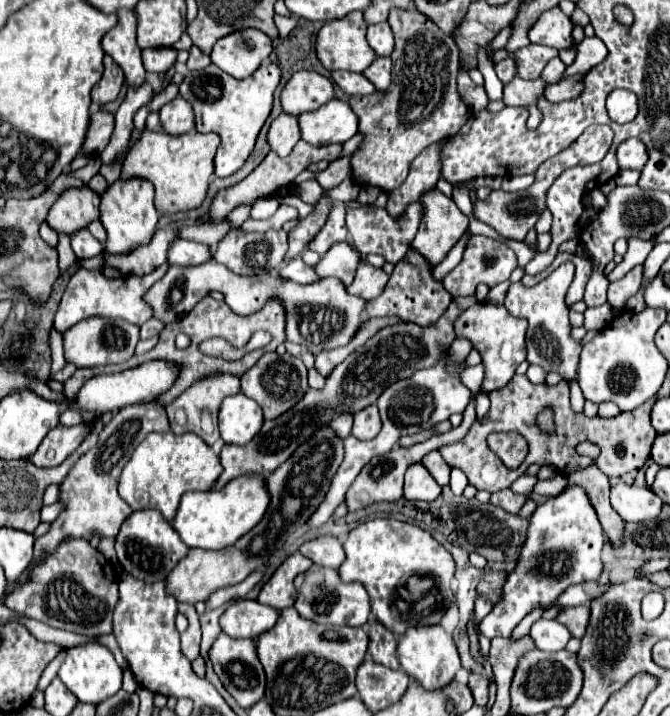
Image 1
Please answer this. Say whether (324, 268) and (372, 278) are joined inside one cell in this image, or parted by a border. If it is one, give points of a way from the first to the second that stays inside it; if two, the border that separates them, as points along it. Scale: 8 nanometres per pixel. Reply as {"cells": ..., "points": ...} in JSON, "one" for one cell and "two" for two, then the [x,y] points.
{"cells":"two","points":[[345,287],[349,287],[353,283],[355,277],[355,270],[357,269],[359,260],[362,257]]}

